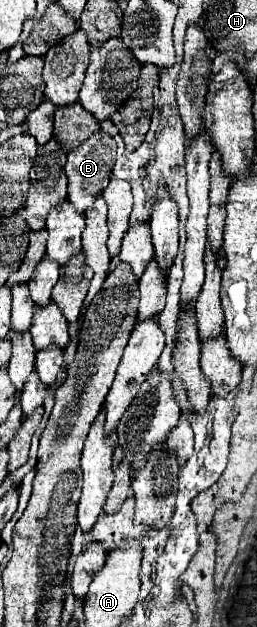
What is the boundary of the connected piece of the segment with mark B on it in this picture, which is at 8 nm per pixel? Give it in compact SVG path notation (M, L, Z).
M104 130L94 132L84 144L68 152L68 162L66 162L68 200L74 204L74 208L78 208L78 212L86 212L94 204L96 196L100 196L102 190L108 186L114 162L116 162L116 142Z

